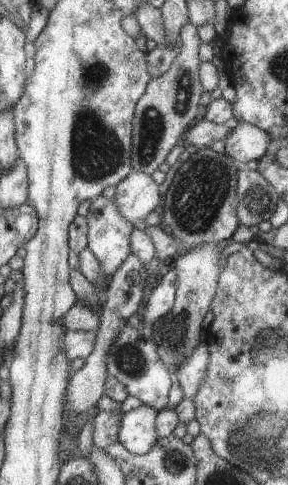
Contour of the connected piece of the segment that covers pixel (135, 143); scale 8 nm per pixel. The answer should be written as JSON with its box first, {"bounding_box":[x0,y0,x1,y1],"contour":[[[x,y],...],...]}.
{"bounding_box":[131,22,204,175],"contour":[[[186,22],[179,31],[179,49],[169,69],[152,78],[140,99],[136,101],[132,118],[131,171],[149,175],[166,160],[172,147],[183,142],[198,111],[198,99],[204,93],[198,78],[198,46],[201,41],[196,27]]]}

